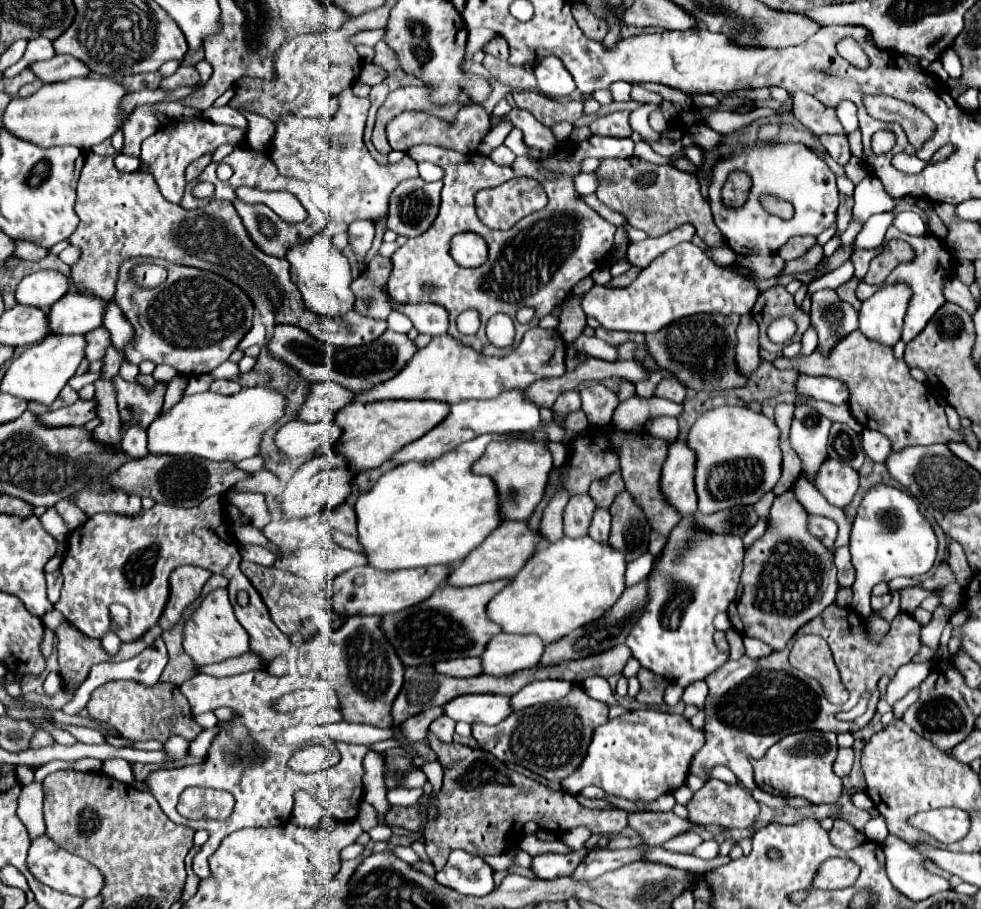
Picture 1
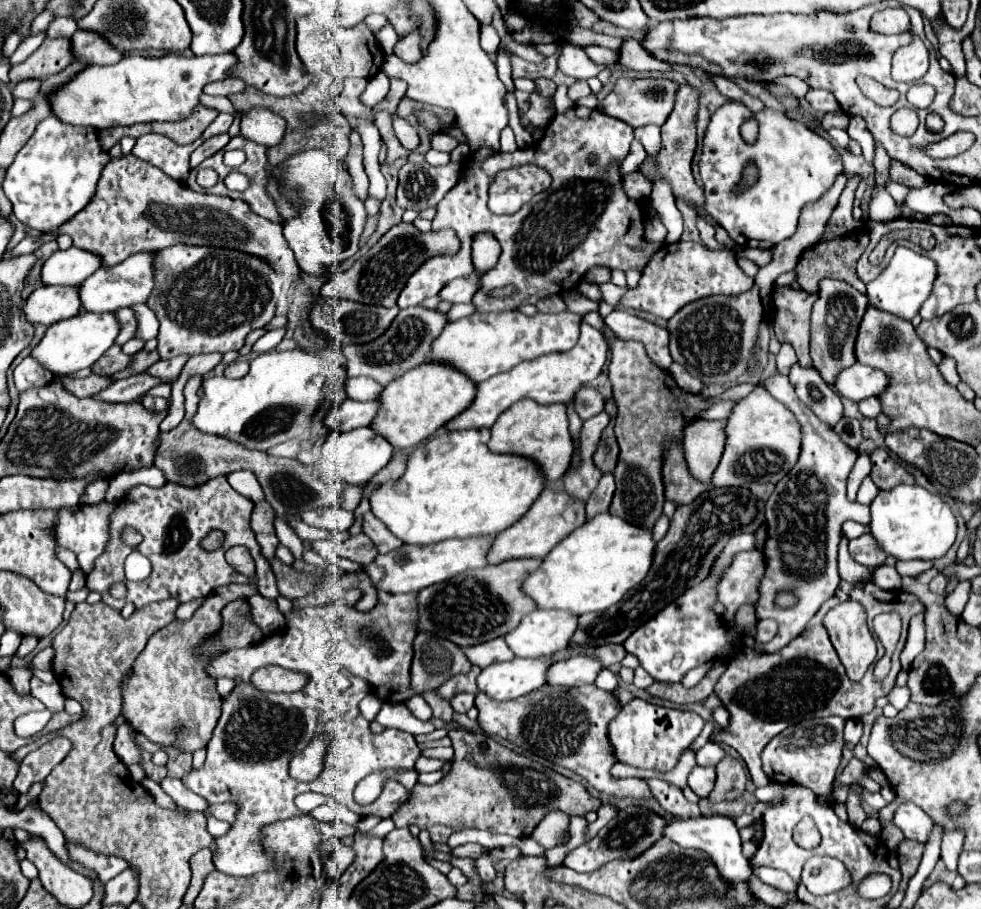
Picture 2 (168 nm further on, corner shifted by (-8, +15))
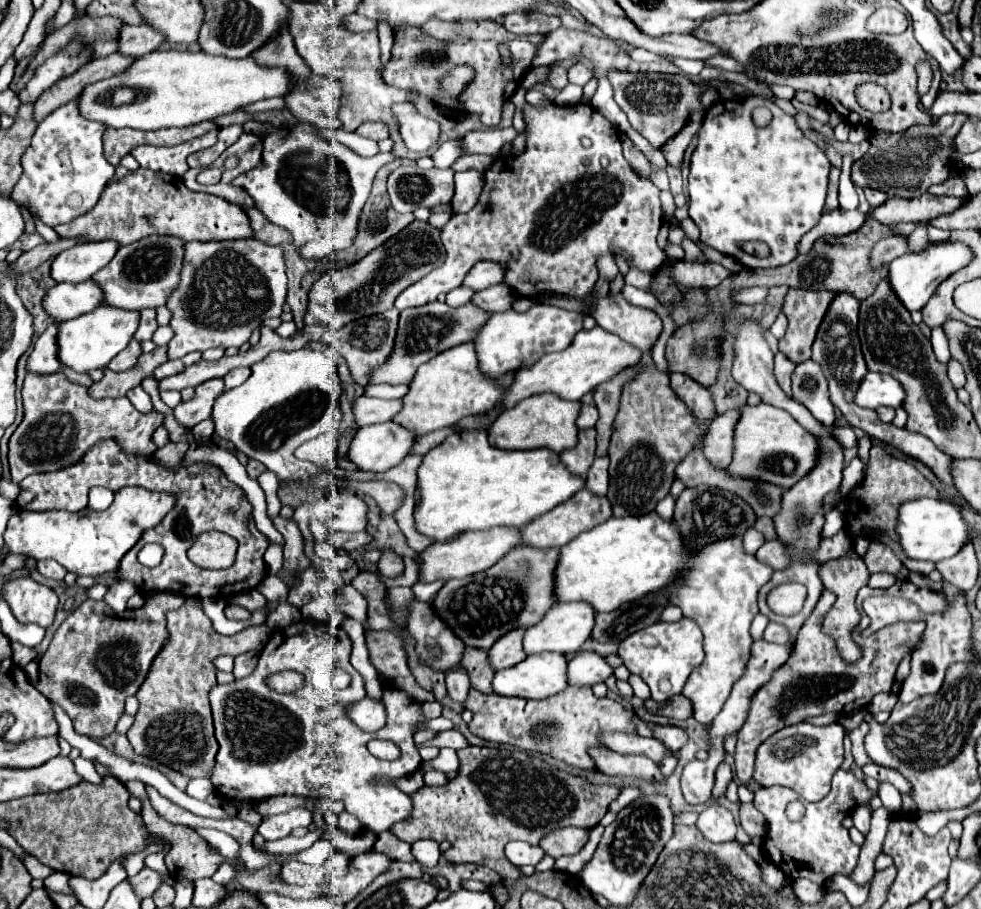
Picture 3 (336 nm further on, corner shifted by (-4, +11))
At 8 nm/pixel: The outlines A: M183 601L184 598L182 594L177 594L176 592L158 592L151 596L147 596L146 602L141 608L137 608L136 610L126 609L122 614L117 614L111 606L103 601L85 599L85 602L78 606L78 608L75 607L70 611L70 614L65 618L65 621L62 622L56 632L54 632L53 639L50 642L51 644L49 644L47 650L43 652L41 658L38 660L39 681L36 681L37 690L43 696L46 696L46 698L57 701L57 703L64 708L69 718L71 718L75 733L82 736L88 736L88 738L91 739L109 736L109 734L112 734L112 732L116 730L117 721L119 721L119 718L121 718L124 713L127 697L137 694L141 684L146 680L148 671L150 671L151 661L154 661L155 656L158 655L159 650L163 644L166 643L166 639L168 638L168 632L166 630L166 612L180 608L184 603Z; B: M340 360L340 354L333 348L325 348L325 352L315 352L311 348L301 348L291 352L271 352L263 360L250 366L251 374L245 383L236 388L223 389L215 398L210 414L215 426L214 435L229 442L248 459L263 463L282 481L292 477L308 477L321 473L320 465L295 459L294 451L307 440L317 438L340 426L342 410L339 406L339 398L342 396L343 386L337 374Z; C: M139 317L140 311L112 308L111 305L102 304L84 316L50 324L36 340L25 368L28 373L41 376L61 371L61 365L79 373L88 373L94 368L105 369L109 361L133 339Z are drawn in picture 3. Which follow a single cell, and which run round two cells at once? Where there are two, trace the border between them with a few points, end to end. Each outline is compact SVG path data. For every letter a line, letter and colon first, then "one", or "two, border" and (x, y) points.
A: one
B: one
C: two, border (58, 324), (55, 336), (56, 358), (61, 364)

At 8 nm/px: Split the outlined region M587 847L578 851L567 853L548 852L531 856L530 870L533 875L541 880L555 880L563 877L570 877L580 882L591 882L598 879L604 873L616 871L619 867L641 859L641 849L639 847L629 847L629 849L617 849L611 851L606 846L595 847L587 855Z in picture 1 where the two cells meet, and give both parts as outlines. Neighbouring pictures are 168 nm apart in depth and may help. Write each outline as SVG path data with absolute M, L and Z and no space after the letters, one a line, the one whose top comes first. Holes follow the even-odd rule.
M606 846L595 847L589 851L589 855L580 860L571 878L580 882L591 882L604 873L616 871L619 867L639 861L639 859L641 859L639 847L617 849L617 851L611 851Z
M587 847L567 853L548 852L531 856L530 870L541 880L555 880L570 877L580 860L584 859Z

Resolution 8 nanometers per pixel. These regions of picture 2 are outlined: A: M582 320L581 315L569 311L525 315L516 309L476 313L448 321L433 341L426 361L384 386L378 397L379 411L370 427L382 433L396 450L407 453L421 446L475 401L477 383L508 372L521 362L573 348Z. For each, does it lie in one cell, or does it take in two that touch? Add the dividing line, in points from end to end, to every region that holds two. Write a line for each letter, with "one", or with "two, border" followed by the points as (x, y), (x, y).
A: two, border (426, 361), (435, 360), (454, 365), (476, 383)

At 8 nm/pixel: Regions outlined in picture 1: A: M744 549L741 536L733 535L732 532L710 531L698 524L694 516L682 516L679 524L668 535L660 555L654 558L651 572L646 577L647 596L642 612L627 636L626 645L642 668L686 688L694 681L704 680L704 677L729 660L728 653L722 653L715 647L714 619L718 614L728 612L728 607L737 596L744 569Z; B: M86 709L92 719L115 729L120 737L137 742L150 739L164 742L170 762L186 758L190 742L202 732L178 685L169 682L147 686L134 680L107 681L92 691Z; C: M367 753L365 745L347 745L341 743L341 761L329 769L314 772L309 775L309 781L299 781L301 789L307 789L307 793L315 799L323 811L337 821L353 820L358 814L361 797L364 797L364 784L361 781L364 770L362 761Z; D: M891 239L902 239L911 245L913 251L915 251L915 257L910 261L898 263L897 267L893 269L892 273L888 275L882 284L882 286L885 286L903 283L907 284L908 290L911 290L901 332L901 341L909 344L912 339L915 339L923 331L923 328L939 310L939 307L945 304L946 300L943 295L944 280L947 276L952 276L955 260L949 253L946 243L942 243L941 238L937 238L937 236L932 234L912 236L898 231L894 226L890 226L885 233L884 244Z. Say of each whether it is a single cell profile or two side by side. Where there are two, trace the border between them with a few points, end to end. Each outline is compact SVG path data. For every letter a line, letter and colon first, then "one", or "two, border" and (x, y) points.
A: one
B: two, border (166, 742), (173, 733), (183, 736), (189, 742)
C: one
D: one

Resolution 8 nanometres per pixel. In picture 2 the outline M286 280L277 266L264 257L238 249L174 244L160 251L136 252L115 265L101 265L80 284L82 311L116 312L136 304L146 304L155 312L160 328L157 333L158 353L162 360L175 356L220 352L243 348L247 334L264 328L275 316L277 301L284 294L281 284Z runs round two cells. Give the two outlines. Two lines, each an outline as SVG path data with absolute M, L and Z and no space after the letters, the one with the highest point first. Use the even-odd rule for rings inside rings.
M174 244L158 251L155 257L156 283L146 305L155 312L160 328L157 333L158 353L162 360L175 356L220 352L243 348L247 334L264 328L275 316L277 301L284 294L281 284L286 280L277 266L264 257L238 249Z
M158 251L136 252L115 265L101 265L83 284L80 284L82 311L116 312L120 308L130 308L136 304L146 304L156 283L155 257Z

